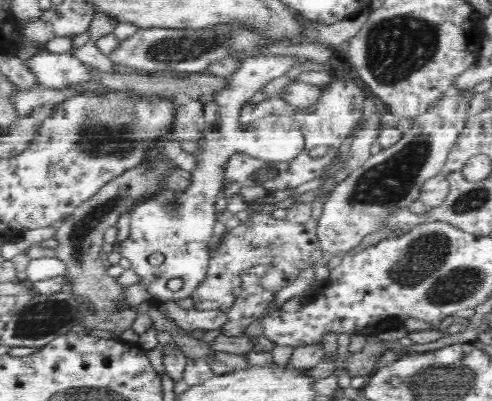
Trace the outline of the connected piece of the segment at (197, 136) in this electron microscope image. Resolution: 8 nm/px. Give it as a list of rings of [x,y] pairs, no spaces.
[[[188,98],[188,100],[184,102],[184,106],[180,108],[179,115],[176,116],[174,131],[172,131],[170,136],[165,140],[173,139],[184,143],[188,141],[200,142],[200,140],[206,138],[207,123],[206,115],[204,115],[204,110],[206,110],[205,104],[206,103],[200,102],[199,99]]]

